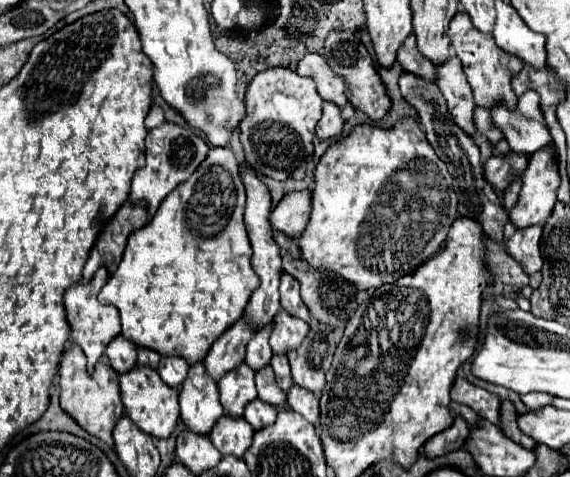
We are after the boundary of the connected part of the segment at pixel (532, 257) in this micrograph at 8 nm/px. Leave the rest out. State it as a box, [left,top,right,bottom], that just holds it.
[505,225,543,275]

